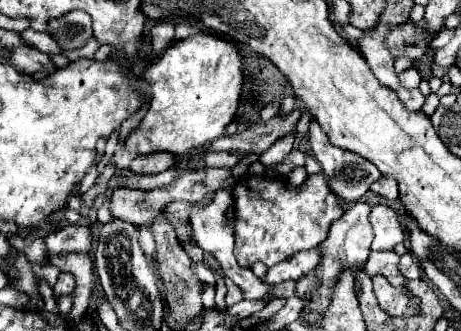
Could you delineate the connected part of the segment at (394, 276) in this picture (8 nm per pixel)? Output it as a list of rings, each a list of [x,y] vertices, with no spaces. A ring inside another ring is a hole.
[[[370,251],[370,257],[368,257],[364,269],[370,277],[376,273],[382,273],[384,277],[388,277],[388,281],[394,287],[404,287],[404,283],[408,283],[408,279],[400,273],[398,263],[400,263],[400,255],[396,251]]]

